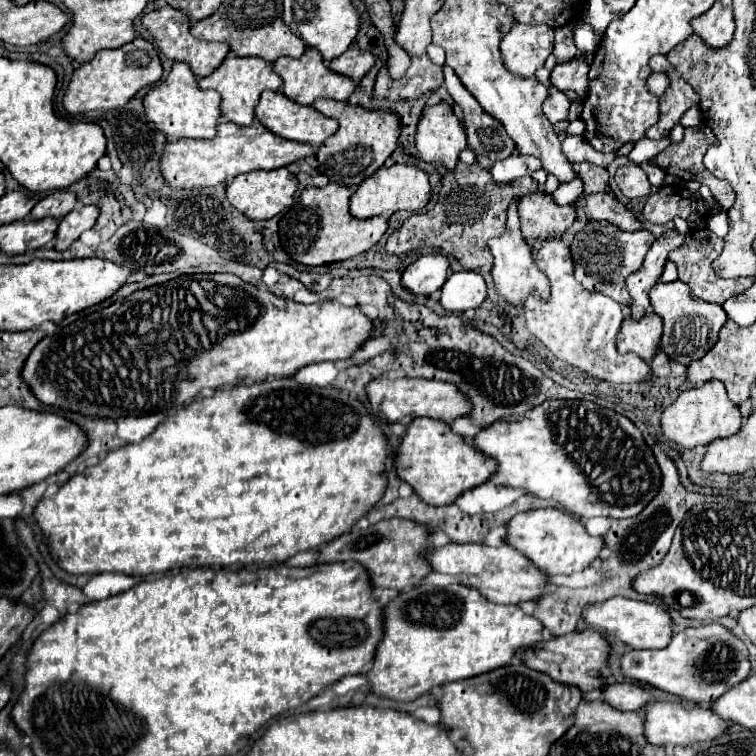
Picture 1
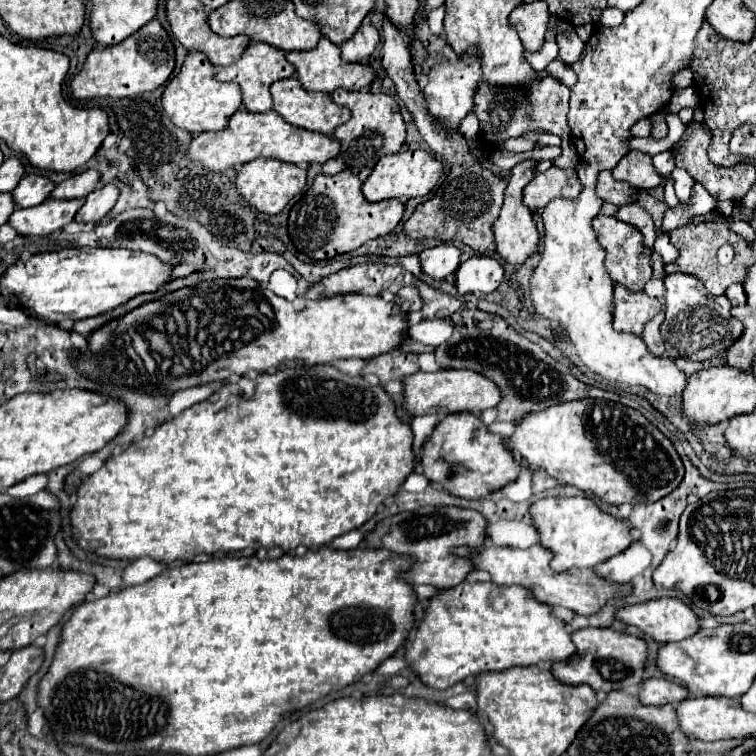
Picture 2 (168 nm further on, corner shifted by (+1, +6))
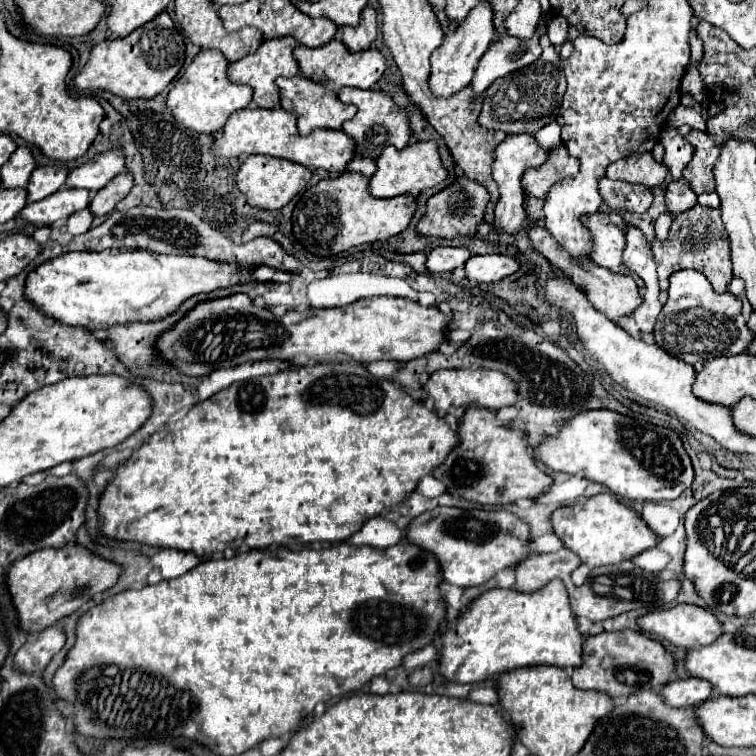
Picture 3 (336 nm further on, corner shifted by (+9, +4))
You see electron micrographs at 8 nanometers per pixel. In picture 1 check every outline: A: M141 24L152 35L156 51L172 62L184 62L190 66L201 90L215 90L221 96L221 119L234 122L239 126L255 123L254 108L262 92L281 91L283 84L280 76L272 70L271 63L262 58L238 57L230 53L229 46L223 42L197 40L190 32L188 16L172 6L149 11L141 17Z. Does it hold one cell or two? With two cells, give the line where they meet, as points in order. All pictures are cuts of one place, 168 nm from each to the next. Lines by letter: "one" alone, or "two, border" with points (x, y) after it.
A: two, border (229, 52), (210, 73), (197, 79)

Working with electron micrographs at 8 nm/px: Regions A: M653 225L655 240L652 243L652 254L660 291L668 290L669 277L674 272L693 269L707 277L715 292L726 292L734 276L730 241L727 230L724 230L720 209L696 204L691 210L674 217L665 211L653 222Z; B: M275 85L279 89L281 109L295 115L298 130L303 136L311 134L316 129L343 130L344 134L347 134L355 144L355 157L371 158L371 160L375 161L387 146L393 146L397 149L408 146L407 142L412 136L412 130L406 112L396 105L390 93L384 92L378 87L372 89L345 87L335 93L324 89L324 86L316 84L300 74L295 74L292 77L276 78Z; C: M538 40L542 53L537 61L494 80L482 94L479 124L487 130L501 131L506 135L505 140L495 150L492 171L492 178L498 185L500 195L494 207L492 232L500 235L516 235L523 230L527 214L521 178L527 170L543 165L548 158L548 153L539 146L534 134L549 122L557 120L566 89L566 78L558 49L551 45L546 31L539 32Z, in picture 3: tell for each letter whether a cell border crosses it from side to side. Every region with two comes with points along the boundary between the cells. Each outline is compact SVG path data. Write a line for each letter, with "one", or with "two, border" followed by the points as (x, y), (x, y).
A: two, border (674, 217), (670, 223), (666, 238), (663, 240), (655, 239)
B: two, border (337, 93), (336, 96), (341, 101), (352, 104), (355, 107), (354, 114), (340, 128)
C: two, border (533, 135), (530, 133), (513, 133), (506, 136)

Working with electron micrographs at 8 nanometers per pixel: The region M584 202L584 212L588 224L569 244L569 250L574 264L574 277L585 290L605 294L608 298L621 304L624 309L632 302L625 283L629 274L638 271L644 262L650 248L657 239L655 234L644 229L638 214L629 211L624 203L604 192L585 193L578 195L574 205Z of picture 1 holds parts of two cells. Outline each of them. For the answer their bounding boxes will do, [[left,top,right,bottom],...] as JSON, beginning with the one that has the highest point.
[[574,192,644,230],[569,221,656,309]]

